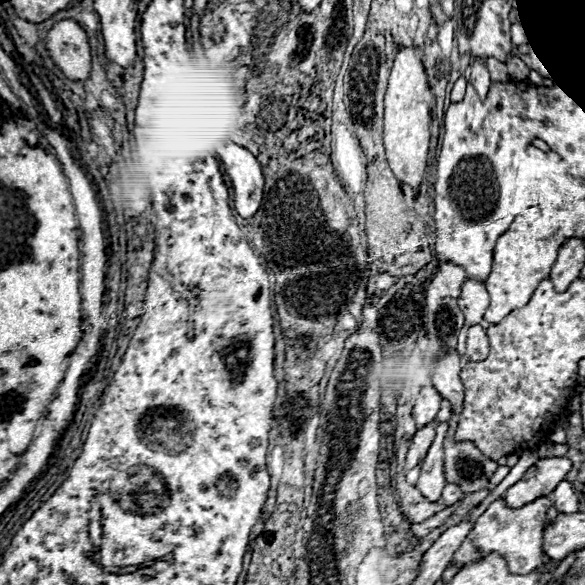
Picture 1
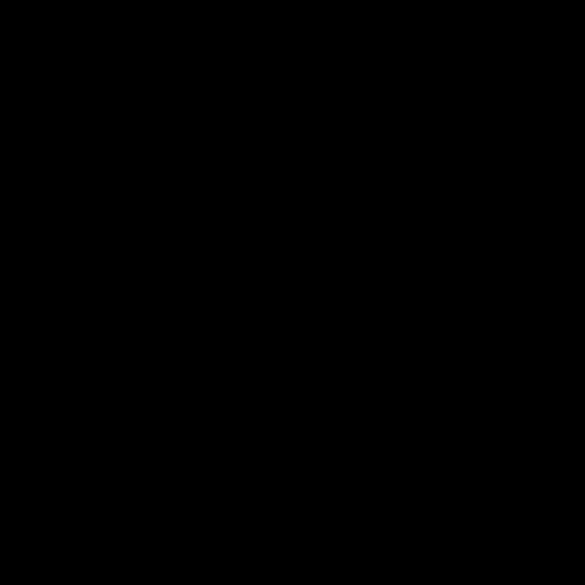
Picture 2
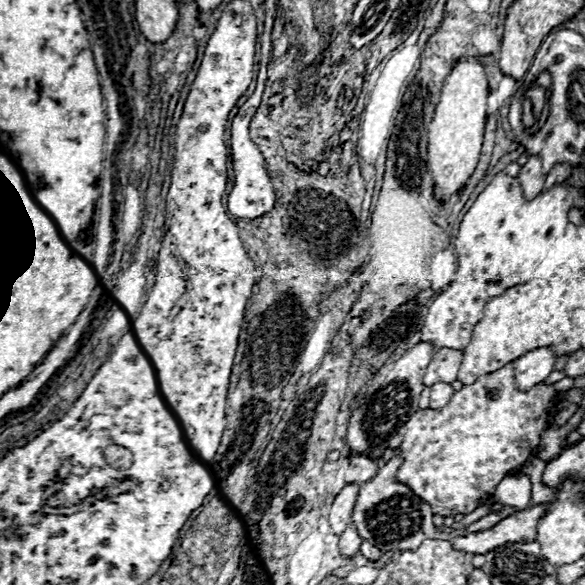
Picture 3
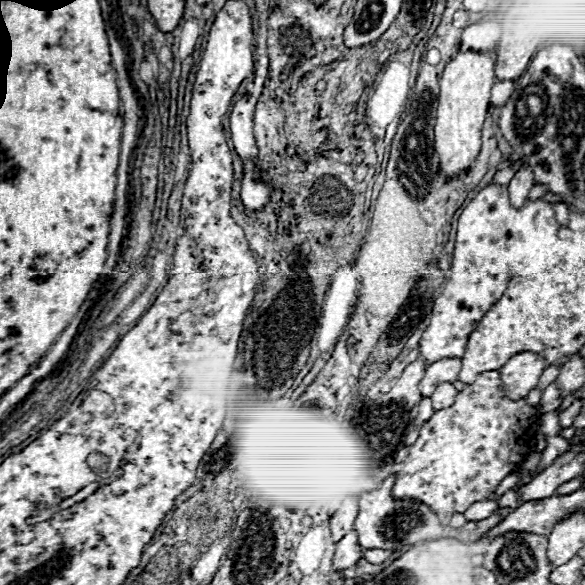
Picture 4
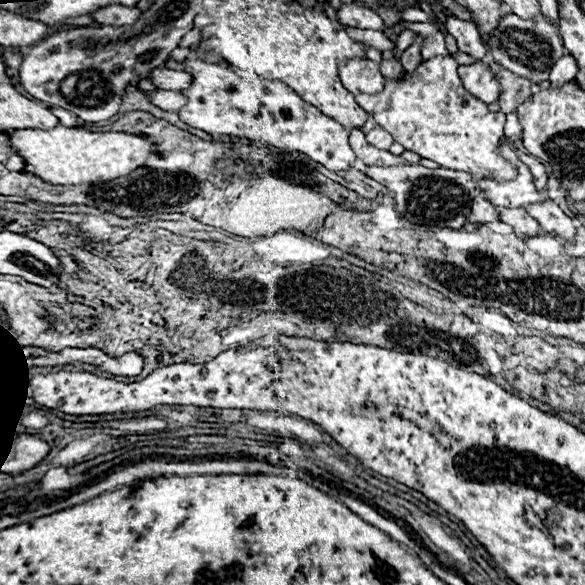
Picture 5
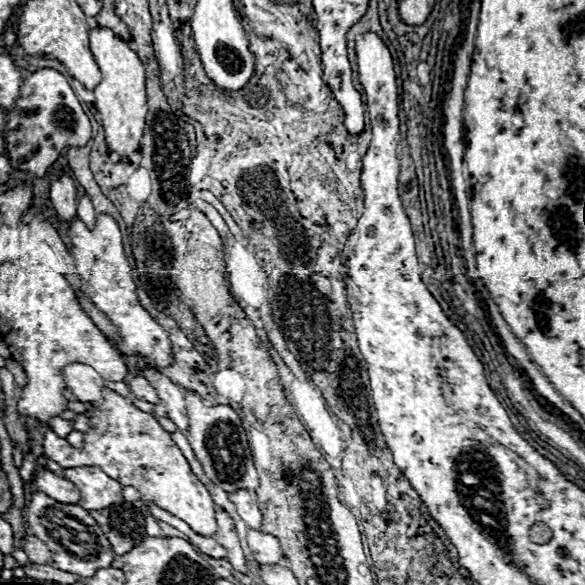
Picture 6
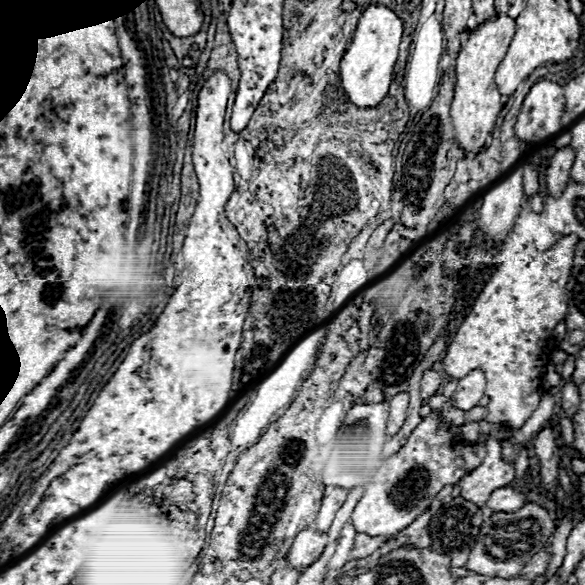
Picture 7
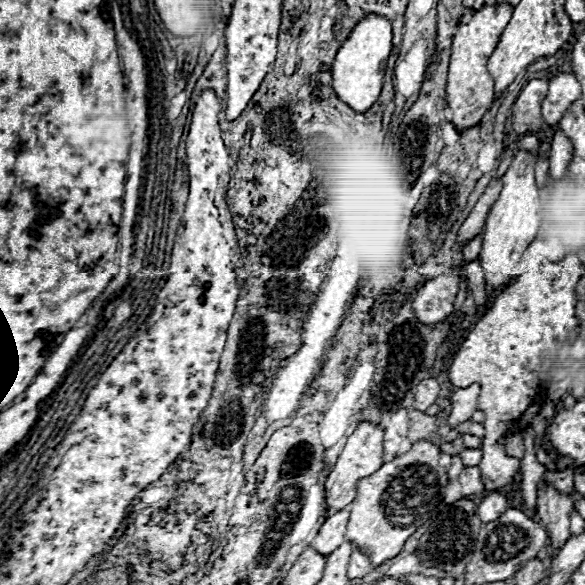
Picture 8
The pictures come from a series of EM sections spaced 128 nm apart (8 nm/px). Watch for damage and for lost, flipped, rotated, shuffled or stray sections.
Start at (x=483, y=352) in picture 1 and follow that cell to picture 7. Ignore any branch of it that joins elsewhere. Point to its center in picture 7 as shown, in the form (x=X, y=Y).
(x=430, y=383)

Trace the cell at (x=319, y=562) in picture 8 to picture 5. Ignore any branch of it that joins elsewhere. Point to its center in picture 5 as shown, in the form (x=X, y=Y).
(x=525, y=224)

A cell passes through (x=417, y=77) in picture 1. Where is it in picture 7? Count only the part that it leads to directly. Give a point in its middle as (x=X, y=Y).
(x=477, y=106)

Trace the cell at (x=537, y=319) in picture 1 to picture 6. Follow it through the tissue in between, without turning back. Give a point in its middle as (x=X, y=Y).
(x=131, y=447)

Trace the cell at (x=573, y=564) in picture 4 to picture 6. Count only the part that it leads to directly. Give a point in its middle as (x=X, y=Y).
(x=52, y=574)

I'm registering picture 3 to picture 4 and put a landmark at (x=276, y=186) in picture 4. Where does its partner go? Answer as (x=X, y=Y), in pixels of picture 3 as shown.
(x=267, y=190)

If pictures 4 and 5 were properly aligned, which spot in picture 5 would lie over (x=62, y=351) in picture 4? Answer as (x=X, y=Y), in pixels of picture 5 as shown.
(x=376, y=515)

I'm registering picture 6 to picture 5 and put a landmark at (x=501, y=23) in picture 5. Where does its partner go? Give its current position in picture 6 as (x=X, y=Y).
(x=42, y=519)

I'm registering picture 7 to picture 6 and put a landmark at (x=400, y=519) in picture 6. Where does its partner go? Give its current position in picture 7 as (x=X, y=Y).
(x=173, y=494)

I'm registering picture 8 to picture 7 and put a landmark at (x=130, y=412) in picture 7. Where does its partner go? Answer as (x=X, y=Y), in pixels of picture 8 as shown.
(x=121, y=401)

